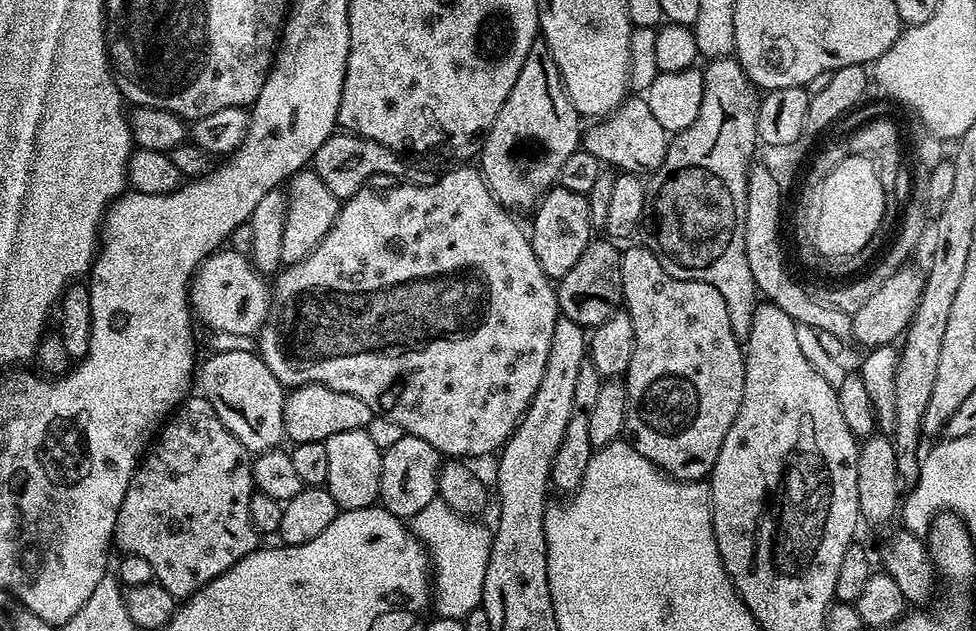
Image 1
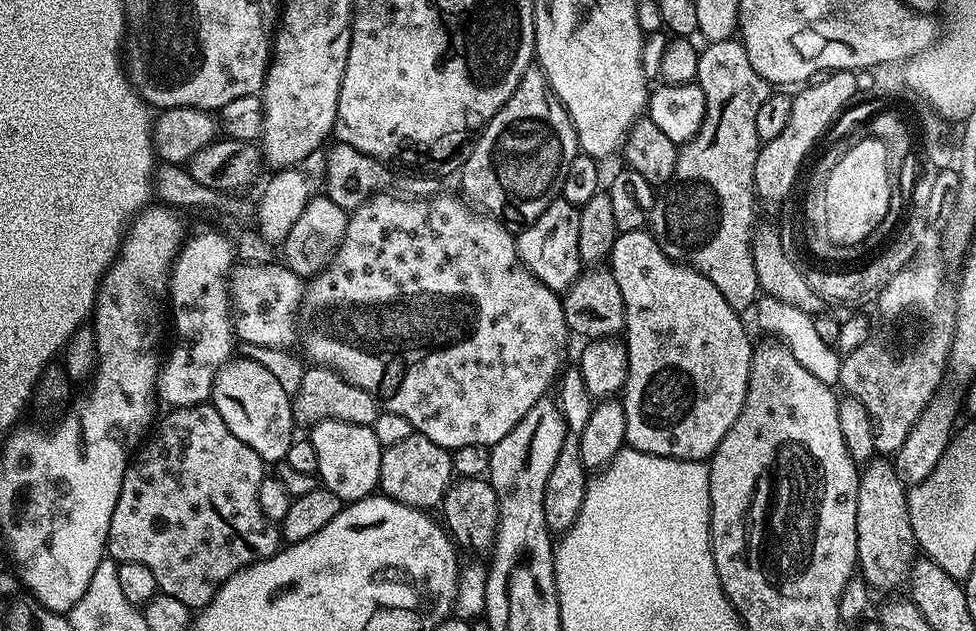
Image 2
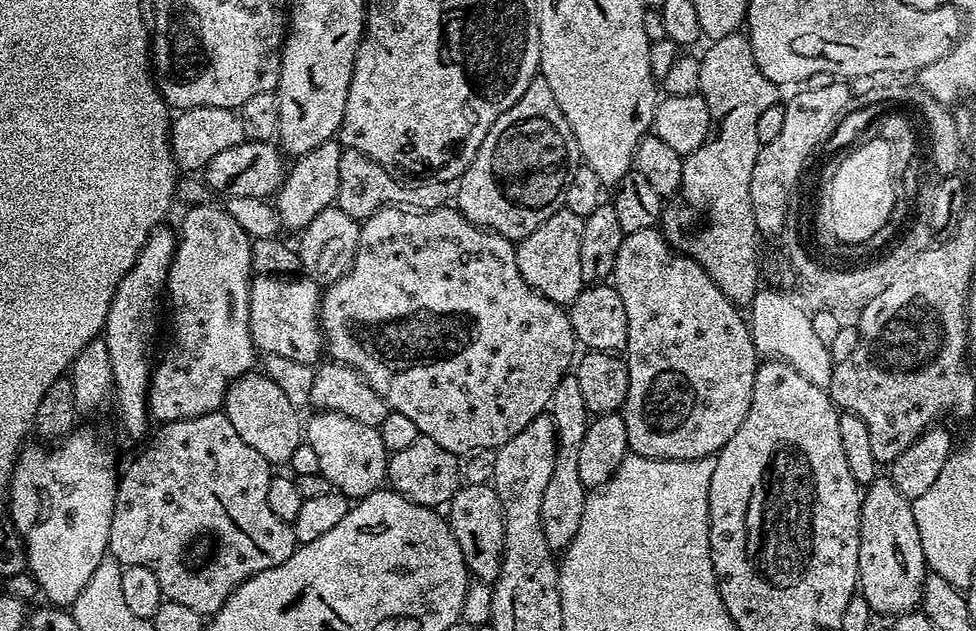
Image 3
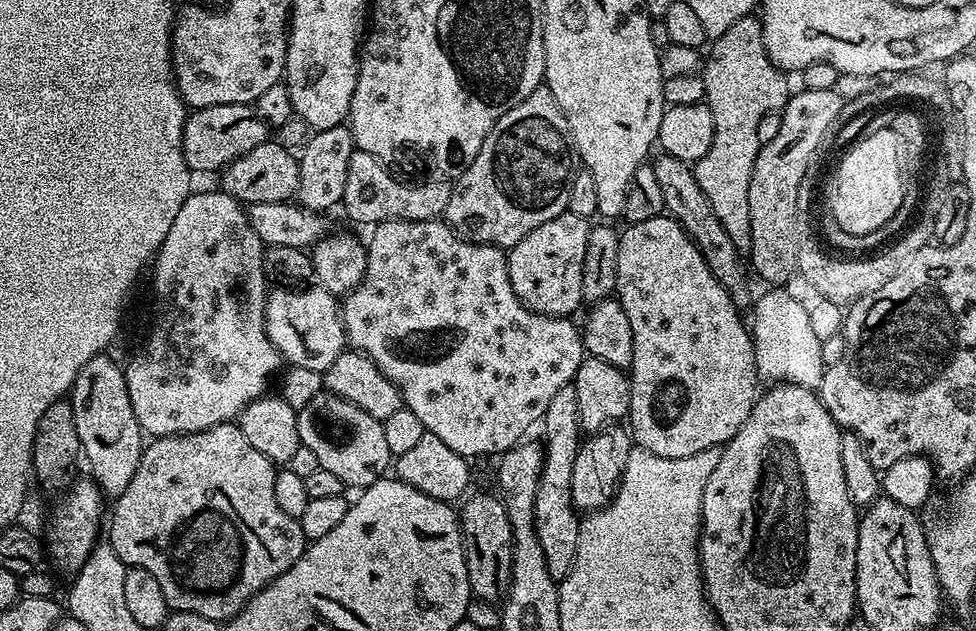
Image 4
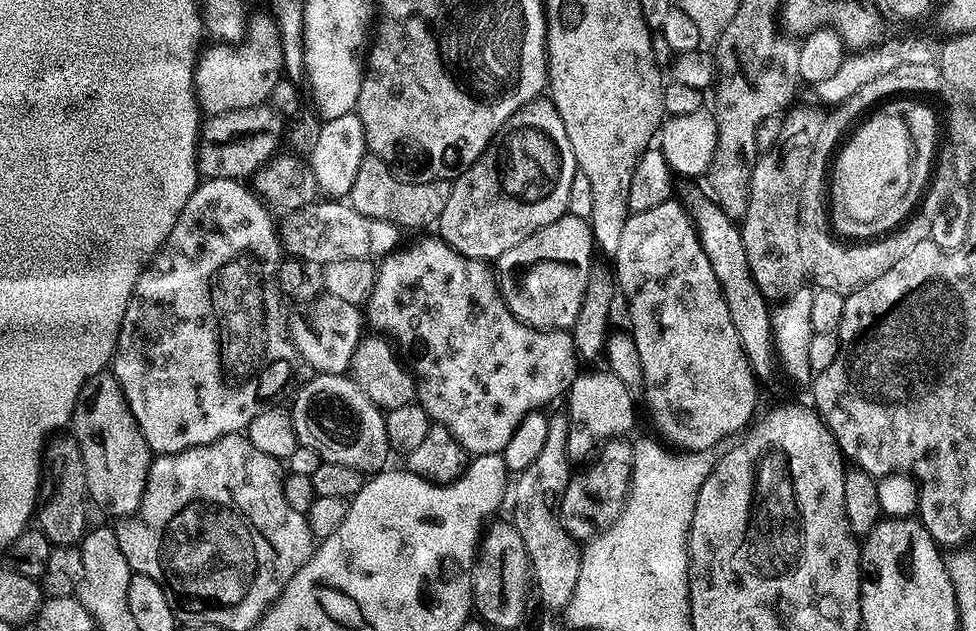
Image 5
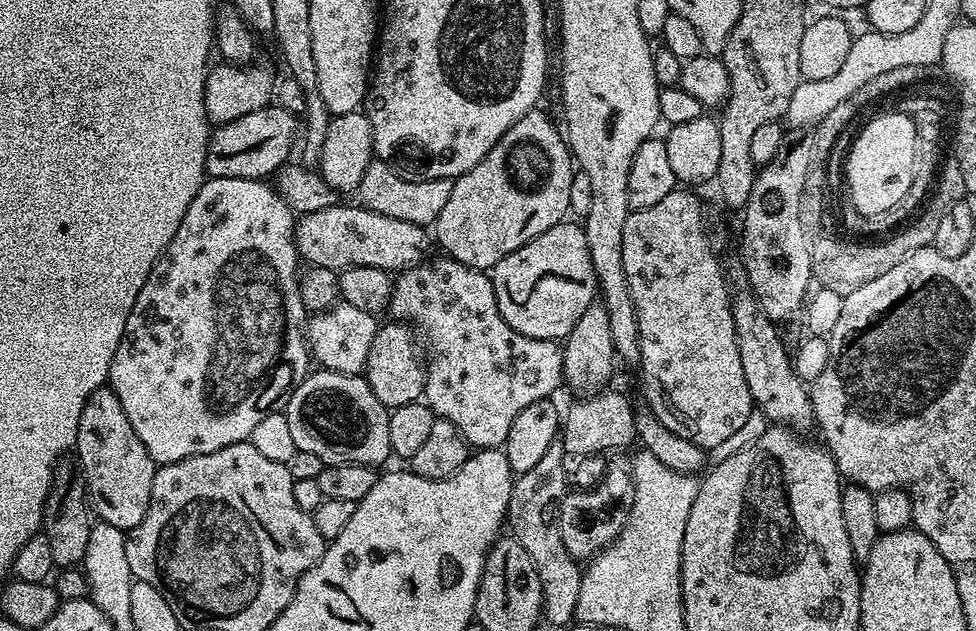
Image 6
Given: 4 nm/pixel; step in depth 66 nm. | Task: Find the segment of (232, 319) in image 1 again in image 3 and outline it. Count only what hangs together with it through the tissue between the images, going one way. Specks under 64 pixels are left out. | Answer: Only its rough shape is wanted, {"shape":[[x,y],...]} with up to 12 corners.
{"shape":[[256,274],[249,330],[261,353],[298,362],[312,344],[315,279]]}

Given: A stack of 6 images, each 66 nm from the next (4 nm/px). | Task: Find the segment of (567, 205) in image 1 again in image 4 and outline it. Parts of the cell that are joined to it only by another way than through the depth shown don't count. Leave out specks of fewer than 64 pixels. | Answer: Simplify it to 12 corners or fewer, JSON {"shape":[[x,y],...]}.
{"shape":[[565,210],[507,249],[512,289],[545,316],[582,304],[589,221]]}

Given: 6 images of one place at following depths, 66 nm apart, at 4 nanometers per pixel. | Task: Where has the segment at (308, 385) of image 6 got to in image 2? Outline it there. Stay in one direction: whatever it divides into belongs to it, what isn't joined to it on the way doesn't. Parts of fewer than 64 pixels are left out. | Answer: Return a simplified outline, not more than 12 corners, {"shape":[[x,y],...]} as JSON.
{"shape":[[311,425],[319,483],[341,502],[379,489],[369,425]]}

